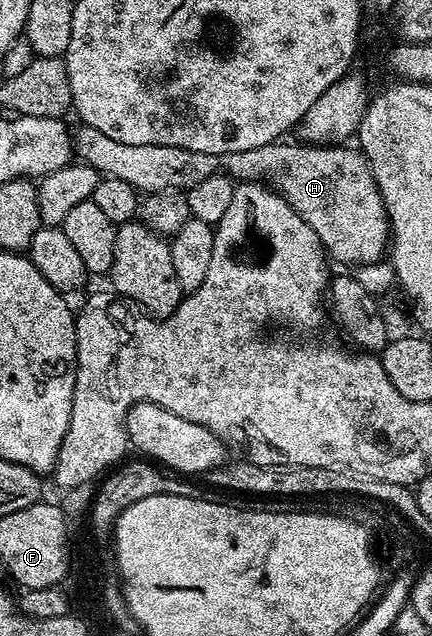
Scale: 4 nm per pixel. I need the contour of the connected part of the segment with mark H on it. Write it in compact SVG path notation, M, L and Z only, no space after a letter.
M83 125L77 128L77 131L76 128L74 131L74 153L79 162L88 164L99 171L101 176L126 181L136 188L137 192L178 191L187 193L191 187L198 185L198 181L206 181L206 177L221 171L233 180L245 183L265 182L279 191L285 201L302 217L302 221L306 221L306 225L310 225L310 229L318 233L320 244L335 262L337 259L340 263L352 263L351 265L356 267L371 267L379 264L383 260L380 258L383 255L385 258L389 250L388 211L384 208L384 202L372 176L368 158L355 146L352 148L344 147L348 145L301 145L299 142L296 144L277 141L262 145L258 149L246 149L242 153L211 155L170 145L122 145L122 141L114 141L114 137L106 137L106 133L100 132L99 129Z

